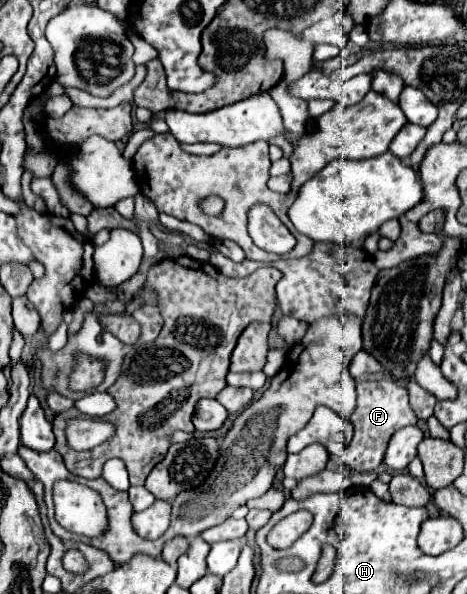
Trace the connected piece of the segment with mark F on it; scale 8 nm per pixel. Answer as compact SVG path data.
M362 381L356 385L356 391L358 405L350 417L354 425L354 437L346 451L340 455L340 461L358 473L368 473L380 467L390 437L402 427L416 425L418 419L408 405L408 391L392 381Z

